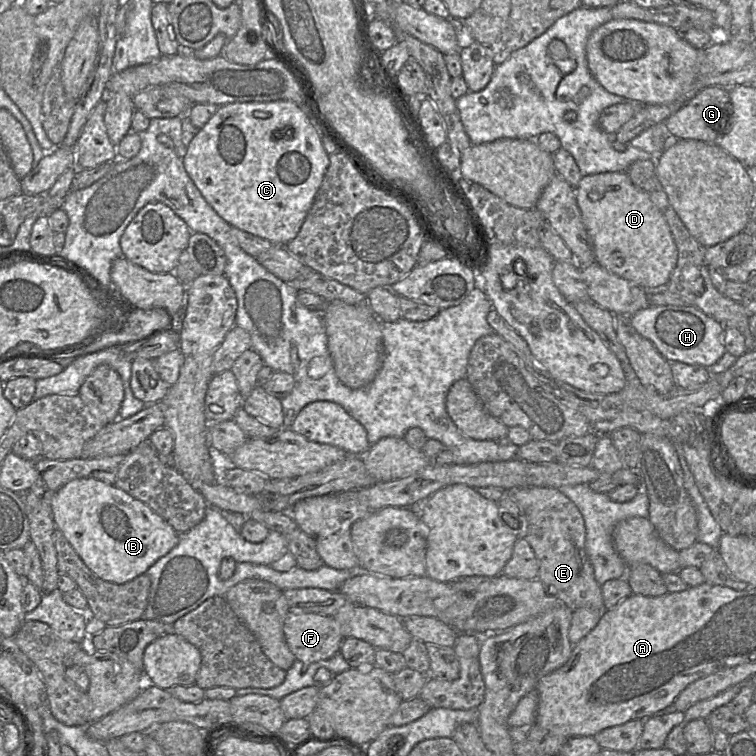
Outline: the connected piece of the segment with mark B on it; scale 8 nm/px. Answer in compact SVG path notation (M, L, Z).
M94 478L75 479L60 488L51 501L53 521L70 545L99 578L124 584L144 574L179 542L177 533L145 503Z

